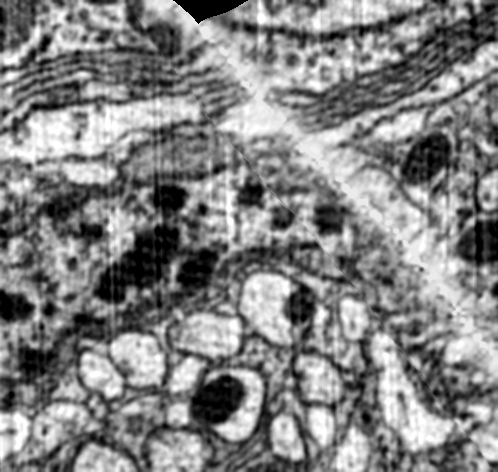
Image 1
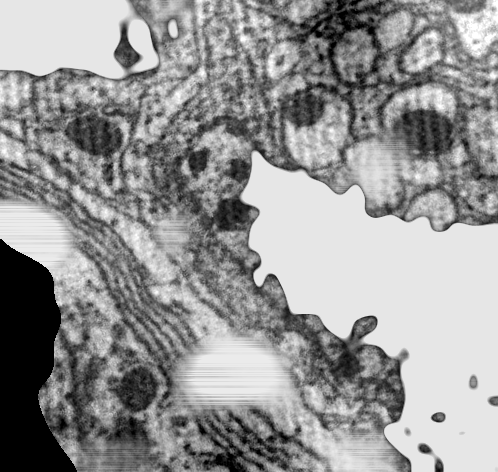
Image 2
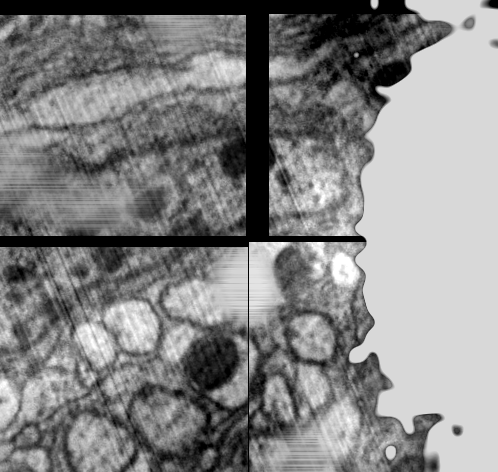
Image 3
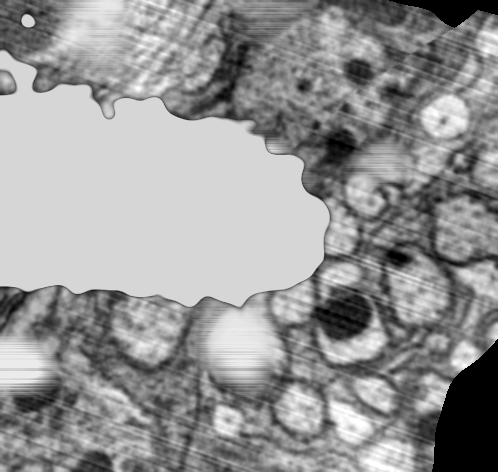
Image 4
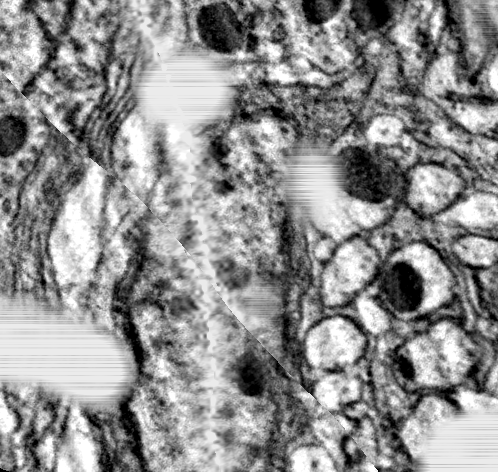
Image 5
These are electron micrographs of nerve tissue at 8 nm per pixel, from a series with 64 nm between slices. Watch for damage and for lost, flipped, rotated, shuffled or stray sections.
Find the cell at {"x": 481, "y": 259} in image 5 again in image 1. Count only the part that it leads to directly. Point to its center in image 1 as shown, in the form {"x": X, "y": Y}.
{"x": 284, "y": 441}

